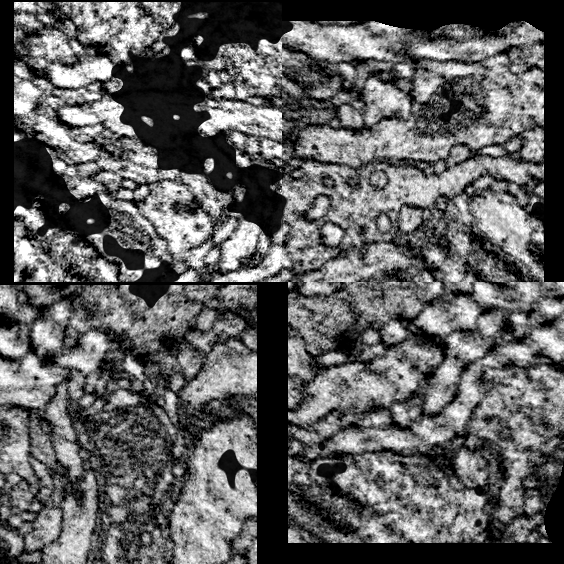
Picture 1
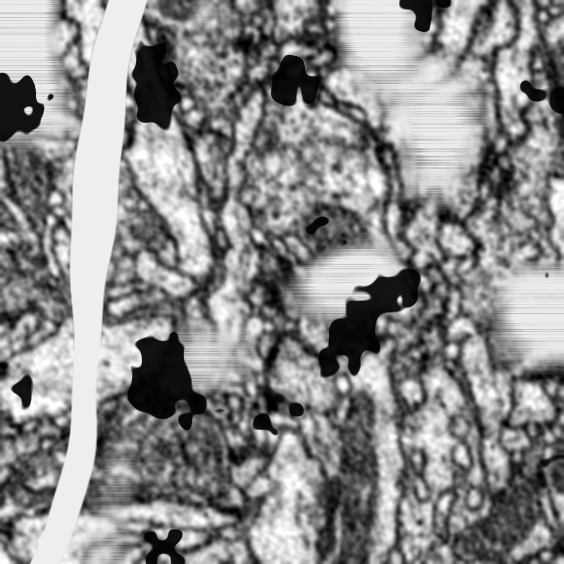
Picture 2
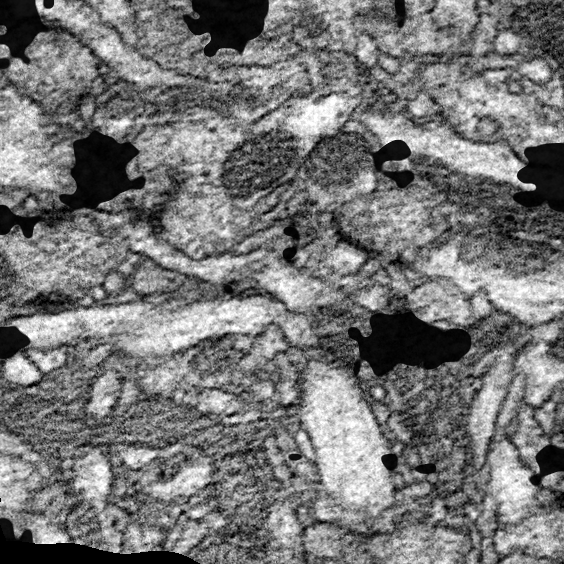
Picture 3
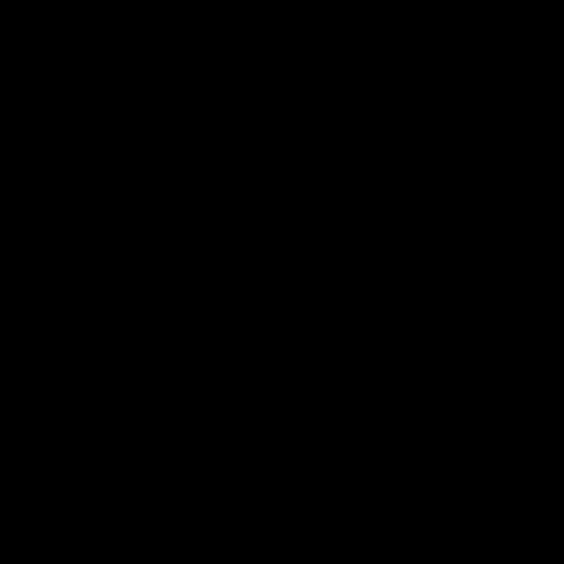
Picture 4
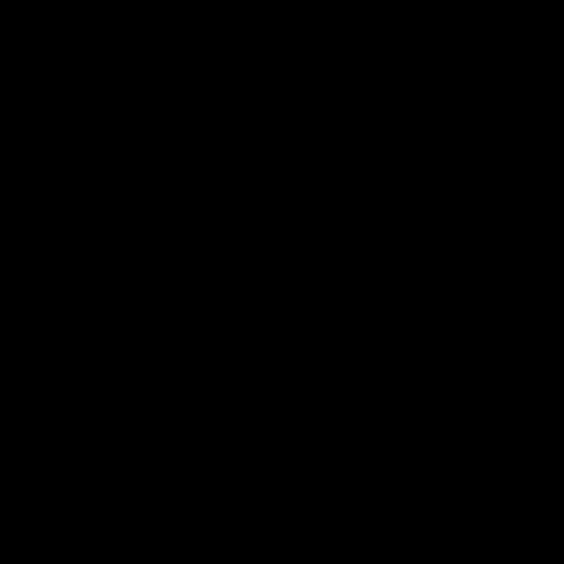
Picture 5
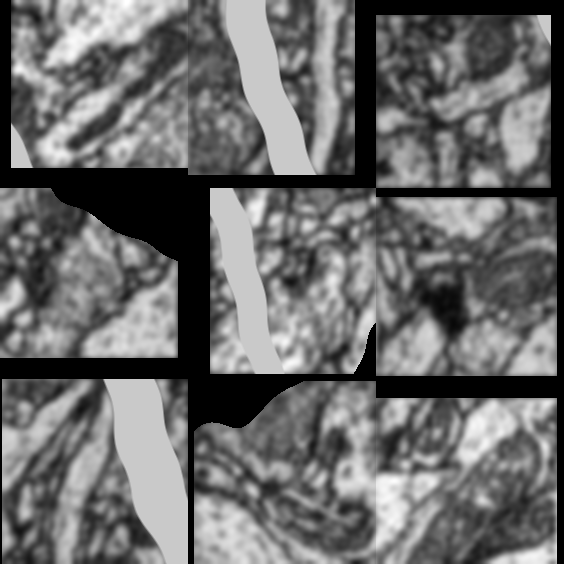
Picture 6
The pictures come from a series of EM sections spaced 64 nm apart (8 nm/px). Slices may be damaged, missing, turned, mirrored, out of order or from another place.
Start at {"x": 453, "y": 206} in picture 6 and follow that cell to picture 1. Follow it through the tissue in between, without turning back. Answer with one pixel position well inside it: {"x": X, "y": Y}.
{"x": 220, "y": 489}

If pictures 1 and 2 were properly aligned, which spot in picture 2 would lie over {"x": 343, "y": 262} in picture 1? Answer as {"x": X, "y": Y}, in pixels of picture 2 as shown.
{"x": 396, "y": 482}

